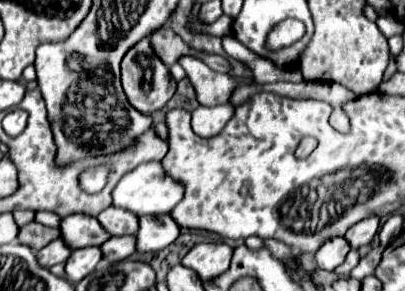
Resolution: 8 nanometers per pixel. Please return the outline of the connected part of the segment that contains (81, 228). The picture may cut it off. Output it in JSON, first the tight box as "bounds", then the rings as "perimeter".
{"bounds":[61,213,111,249],"perimeter":[[[71,213],[61,221],[61,237],[71,249],[89,247],[89,245],[103,245],[111,235],[103,229],[97,217],[85,213]]]}

